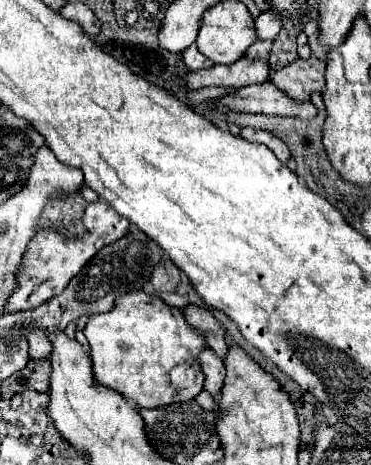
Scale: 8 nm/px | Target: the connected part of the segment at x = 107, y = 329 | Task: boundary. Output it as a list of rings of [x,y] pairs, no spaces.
[[[144,291],[120,295],[106,313],[92,315],[84,327],[90,343],[94,377],[138,407],[160,407],[170,403],[192,401],[204,387],[204,375],[198,353],[208,347],[206,339],[188,327],[182,309],[166,305]]]

